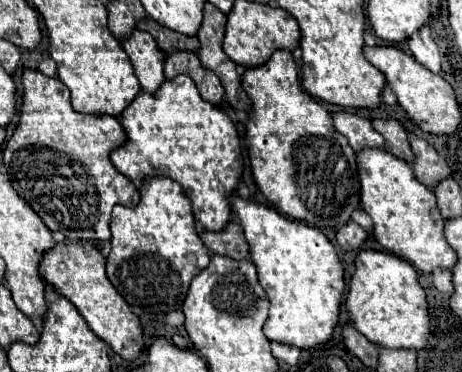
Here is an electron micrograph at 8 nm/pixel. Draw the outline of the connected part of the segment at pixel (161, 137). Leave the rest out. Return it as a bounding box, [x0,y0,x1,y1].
[109,75,243,229]

